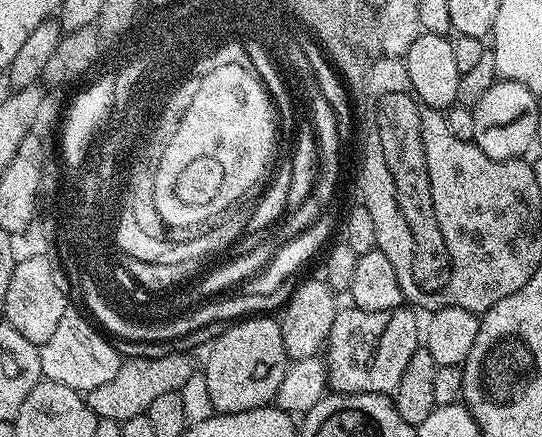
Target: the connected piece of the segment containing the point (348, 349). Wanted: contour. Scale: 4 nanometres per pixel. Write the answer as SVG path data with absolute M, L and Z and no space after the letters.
M407 305L399 306L392 310L392 318L382 328L386 338L328 338L326 343L327 353L332 353L330 358L330 373L328 385L337 394L386 394L391 395L398 388L398 380L402 380L402 372L406 372L406 364L410 364L410 356L422 346L422 326L416 323L415 309Z

